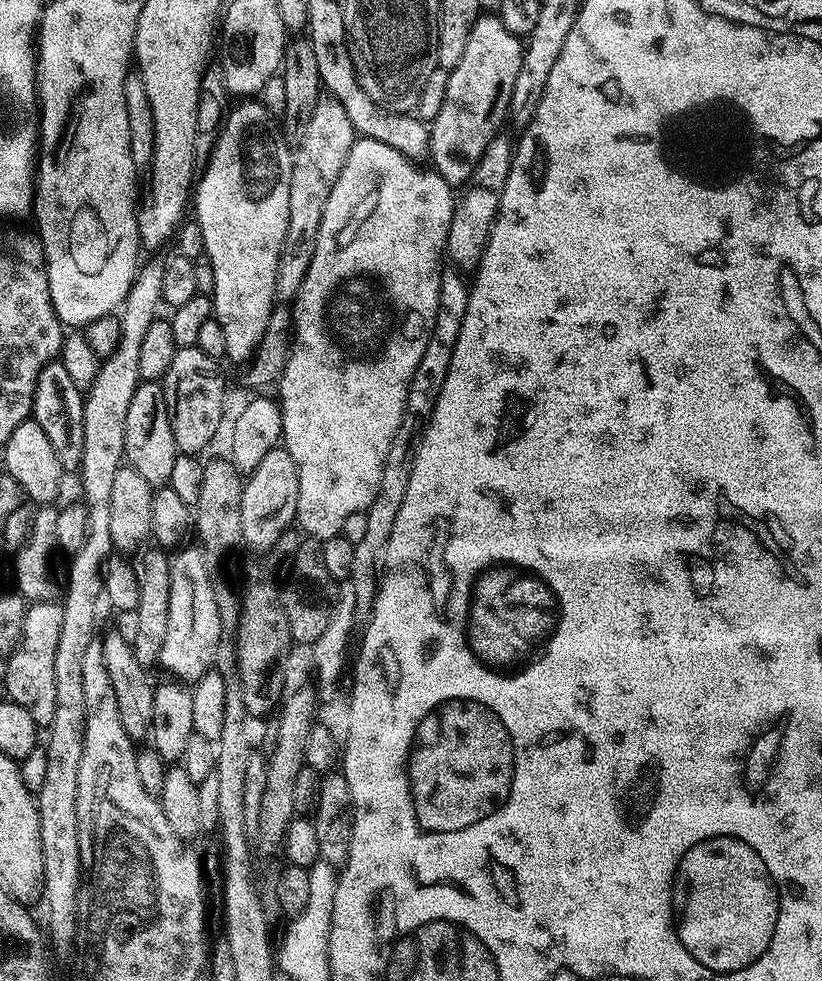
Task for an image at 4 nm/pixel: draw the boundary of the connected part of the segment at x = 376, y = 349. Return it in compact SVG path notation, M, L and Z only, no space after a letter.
M356 139L350 158L346 158L346 166L342 166L342 174L338 174L338 182L334 182L334 190L330 190L330 198L326 198L326 210L322 210L322 226L318 226L318 242L314 246L314 258L310 258L310 270L306 270L302 290L298 290L296 299L290 304L294 335L288 361L278 381L278 403L284 427L282 444L288 449L290 458L294 458L294 466L298 466L296 524L304 531L305 537L313 540L323 542L340 535L342 522L346 522L350 514L367 512L370 502L374 502L374 494L378 494L378 486L382 486L382 466L386 466L390 442L394 442L394 434L398 434L398 426L402 426L406 394L410 390L414 370L418 370L418 361L422 358L422 350L426 350L428 335L434 326L434 314L438 314L438 286L442 271L440 259L443 261L446 256L456 196L453 185L441 180L435 170L423 172L420 168L423 167L398 154L394 146L386 146L386 142Z

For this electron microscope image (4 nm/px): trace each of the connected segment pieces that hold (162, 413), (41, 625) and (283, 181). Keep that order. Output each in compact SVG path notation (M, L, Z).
M141 382L134 390L134 398L130 398L130 410L126 413L124 458L127 467L138 470L138 474L142 474L153 489L163 488L172 473L176 455L174 433L170 430L170 418L166 414L164 385L160 382Z
M63 603L32 604L26 614L26 626L22 628L22 642L8 657L4 668L4 688L7 699L22 706L34 718L38 726L47 726L54 722L54 705L58 699L58 686L54 683L54 657L58 650L58 633L62 631Z
M248 98L231 109L225 116L212 157L205 174L194 184L194 219L202 226L204 255L214 266L214 290L210 293L214 318L222 326L226 337L226 357L231 360L251 361L256 348L266 334L270 314L277 303L276 279L278 258L282 254L282 242L286 238L286 226L290 218L290 174L292 153L281 129L274 125L274 118L259 99Z

